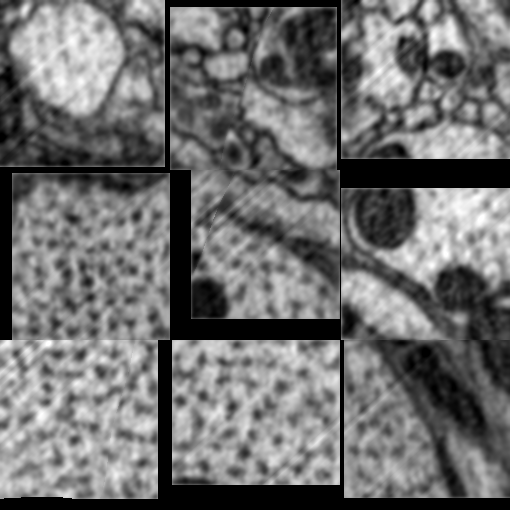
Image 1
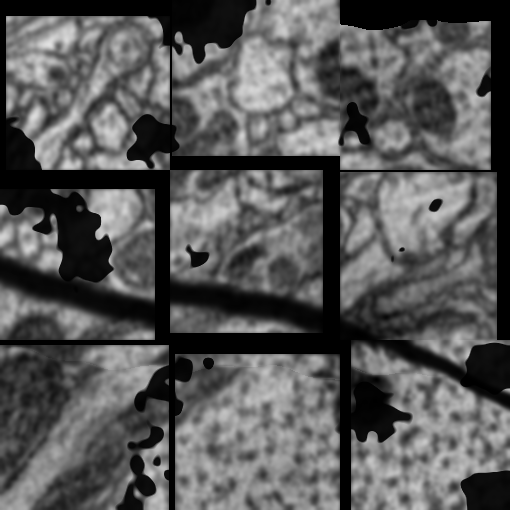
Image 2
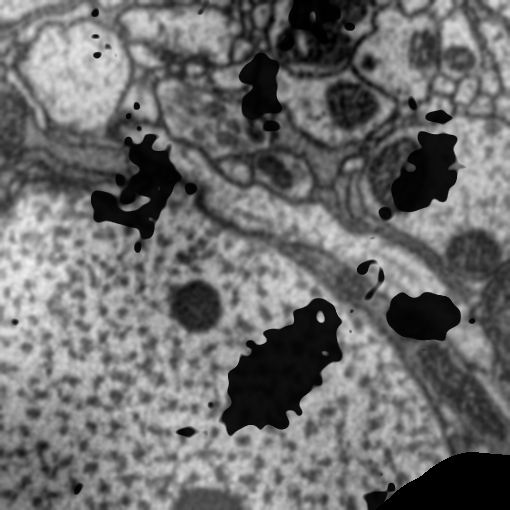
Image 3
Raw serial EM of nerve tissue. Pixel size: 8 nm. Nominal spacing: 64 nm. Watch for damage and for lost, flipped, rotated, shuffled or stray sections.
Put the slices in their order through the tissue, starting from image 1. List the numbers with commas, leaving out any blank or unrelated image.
1, 3, 2

